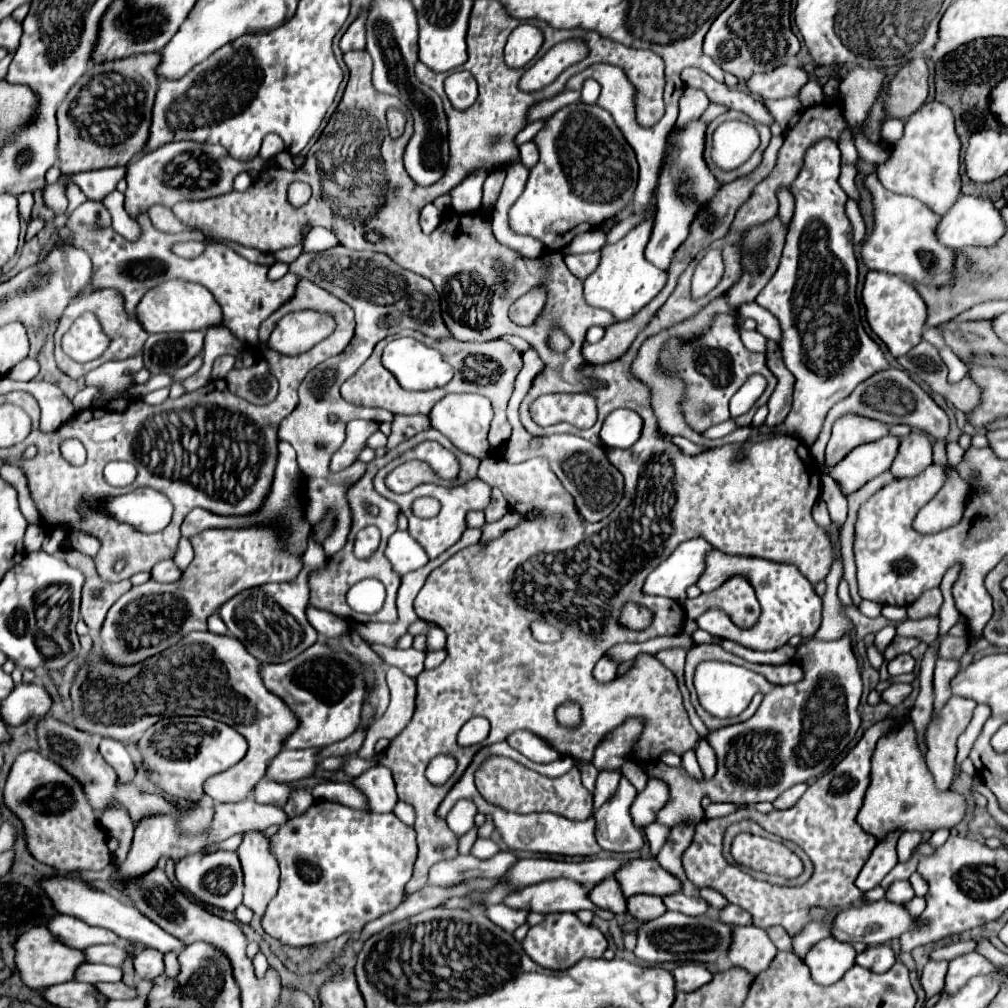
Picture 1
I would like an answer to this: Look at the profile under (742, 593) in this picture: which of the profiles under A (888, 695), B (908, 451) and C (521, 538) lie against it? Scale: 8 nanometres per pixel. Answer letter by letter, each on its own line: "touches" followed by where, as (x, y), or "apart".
A: apart
B: apart
C: touches (684, 610)

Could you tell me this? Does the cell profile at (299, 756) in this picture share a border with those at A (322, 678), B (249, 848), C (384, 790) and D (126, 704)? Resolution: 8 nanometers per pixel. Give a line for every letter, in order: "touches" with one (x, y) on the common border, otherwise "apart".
A: touches (303, 748)
B: apart
C: apart
D: touches (271, 761)

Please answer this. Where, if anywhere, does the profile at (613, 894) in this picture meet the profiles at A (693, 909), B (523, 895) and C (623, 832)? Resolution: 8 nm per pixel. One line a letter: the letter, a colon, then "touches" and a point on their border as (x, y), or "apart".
A: apart
B: touches (598, 906)
C: apart

